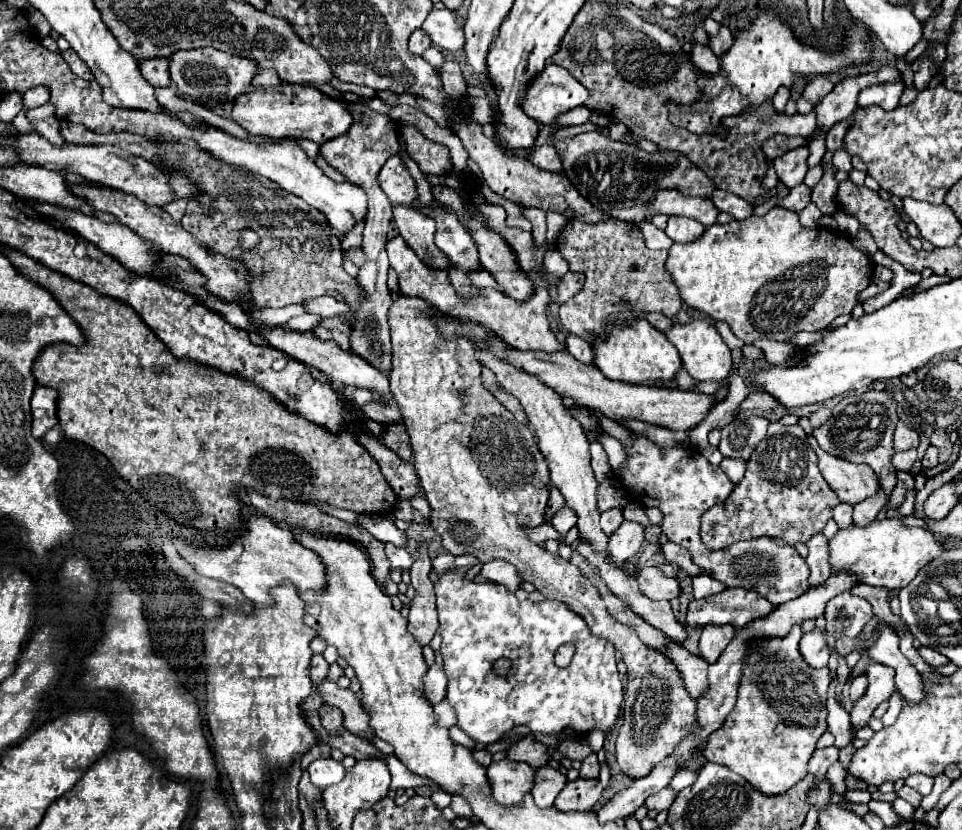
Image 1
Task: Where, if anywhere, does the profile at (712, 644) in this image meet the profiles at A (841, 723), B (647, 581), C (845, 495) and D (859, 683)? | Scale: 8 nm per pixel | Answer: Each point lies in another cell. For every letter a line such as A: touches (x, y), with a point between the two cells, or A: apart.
A: apart
B: apart
C: apart
D: apart

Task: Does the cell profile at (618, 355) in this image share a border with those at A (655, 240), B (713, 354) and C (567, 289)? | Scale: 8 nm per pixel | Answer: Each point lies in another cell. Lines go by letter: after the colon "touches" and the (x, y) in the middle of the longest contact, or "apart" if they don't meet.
A: apart
B: touches (676, 349)
C: apart

